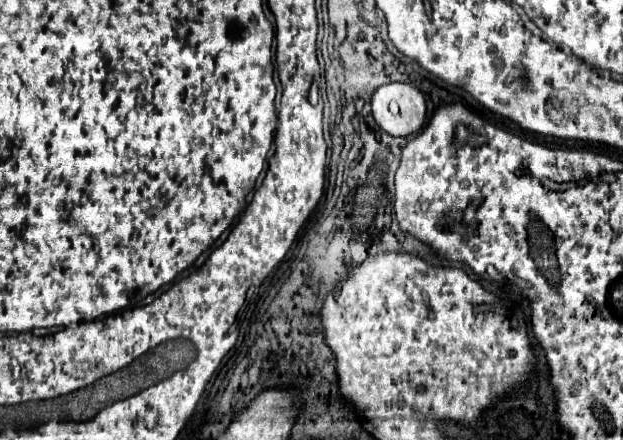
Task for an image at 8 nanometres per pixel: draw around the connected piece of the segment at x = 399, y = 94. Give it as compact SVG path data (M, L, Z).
M385 84L371 96L377 126L391 136L409 136L425 124L425 98L409 84Z

